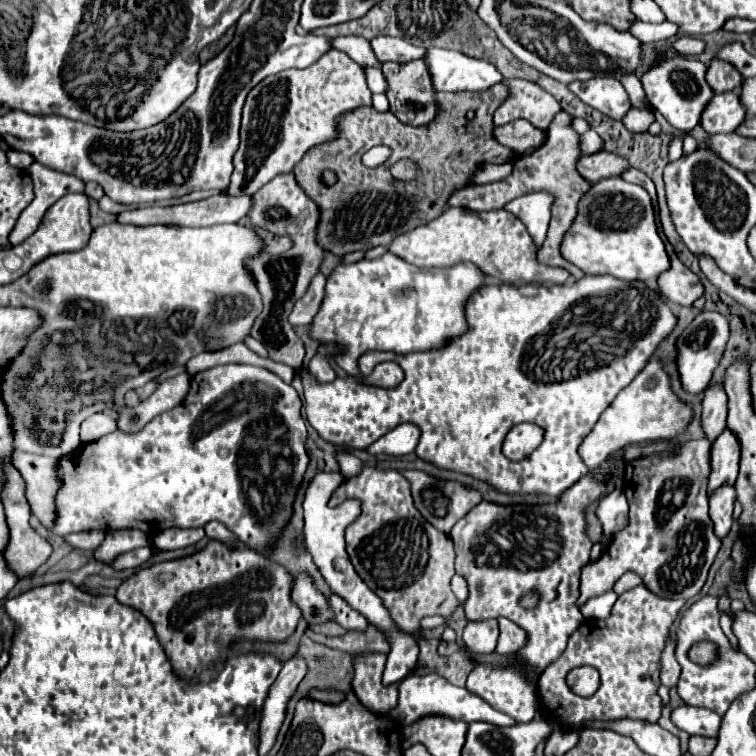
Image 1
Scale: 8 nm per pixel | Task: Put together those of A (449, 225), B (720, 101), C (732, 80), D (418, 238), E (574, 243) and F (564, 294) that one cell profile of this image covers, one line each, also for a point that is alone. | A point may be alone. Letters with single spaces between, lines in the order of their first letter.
A D
B
C
E
F

